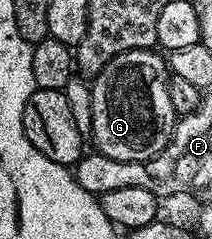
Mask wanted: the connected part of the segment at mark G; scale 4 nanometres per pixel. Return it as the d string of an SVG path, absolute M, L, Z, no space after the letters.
M152 49L128 50L115 56L92 79L91 112L96 153L111 160L146 162L155 157L173 136L179 112L171 104L167 62Z

